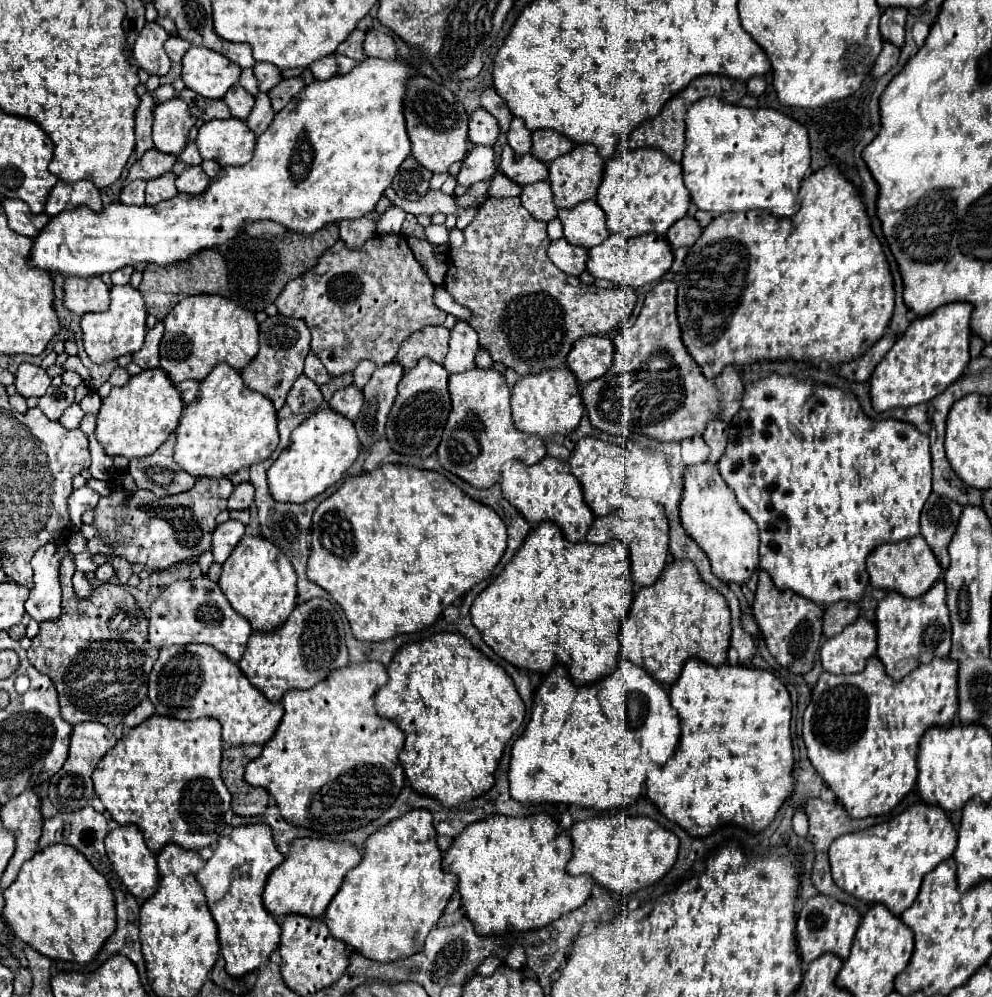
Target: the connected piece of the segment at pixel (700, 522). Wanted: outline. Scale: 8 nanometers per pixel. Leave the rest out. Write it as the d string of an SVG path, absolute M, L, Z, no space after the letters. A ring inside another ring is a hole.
M713 463L693 465L685 473L685 493L681 497L681 523L697 545L707 553L713 573L725 583L745 585L759 571L759 529L739 507L735 493L725 485Z

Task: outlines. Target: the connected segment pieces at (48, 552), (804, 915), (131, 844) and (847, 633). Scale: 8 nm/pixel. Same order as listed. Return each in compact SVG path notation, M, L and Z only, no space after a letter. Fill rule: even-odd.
M59 537L49 545L43 545L37 555L33 555L33 589L25 603L27 613L35 621L57 619L61 615L61 583L59 583L59 567L61 557L67 553L67 537Z
M815 895L815 897L807 899L803 909L799 911L799 919L797 919L797 943L799 943L801 959L805 963L811 963L819 955L831 951L839 959L845 961L849 957L849 949L851 949L855 931L859 927L859 921L861 921L861 915L857 913L857 909L853 909L851 905L845 905L841 901L833 901L833 897Z
M119 825L119 827L115 827L105 837L105 849L107 849L109 861L111 861L113 869L115 869L115 873L121 877L121 881L127 885L127 889L139 901L149 899L155 893L157 885L159 885L159 871L157 871L155 855L145 845L141 829L137 829L137 825Z
M859 617L847 625L839 635L829 637L821 647L823 669L833 675L859 673L865 667L867 657L875 655L877 627L875 623Z

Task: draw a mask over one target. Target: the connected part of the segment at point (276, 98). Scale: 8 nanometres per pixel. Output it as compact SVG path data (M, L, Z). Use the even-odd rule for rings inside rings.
M293 77L293 79L281 79L271 91L269 91L269 97L271 97L271 105L275 111L281 111L301 89L305 87L303 79L301 77Z

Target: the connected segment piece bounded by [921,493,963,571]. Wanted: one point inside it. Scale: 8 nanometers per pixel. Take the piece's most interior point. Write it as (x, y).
(939, 518)

